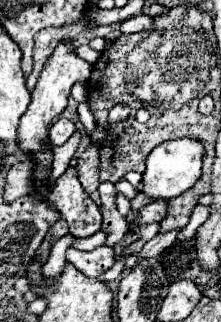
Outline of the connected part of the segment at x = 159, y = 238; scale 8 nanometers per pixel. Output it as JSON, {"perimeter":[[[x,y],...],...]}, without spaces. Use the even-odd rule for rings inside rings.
{"perimeter":[[[172,229],[172,231],[166,231],[166,233],[154,235],[154,237],[142,247],[140,253],[142,253],[144,257],[158,257],[164,249],[168,249],[168,247],[176,241],[178,233],[180,233],[180,229]]]}

